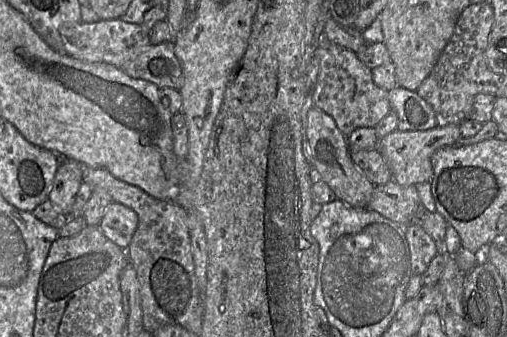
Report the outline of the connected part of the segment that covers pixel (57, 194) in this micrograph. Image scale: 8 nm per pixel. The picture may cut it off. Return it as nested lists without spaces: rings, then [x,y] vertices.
[[[63,159],[54,176],[48,199],[60,212],[72,219],[70,213],[76,194],[83,183],[81,164]]]

